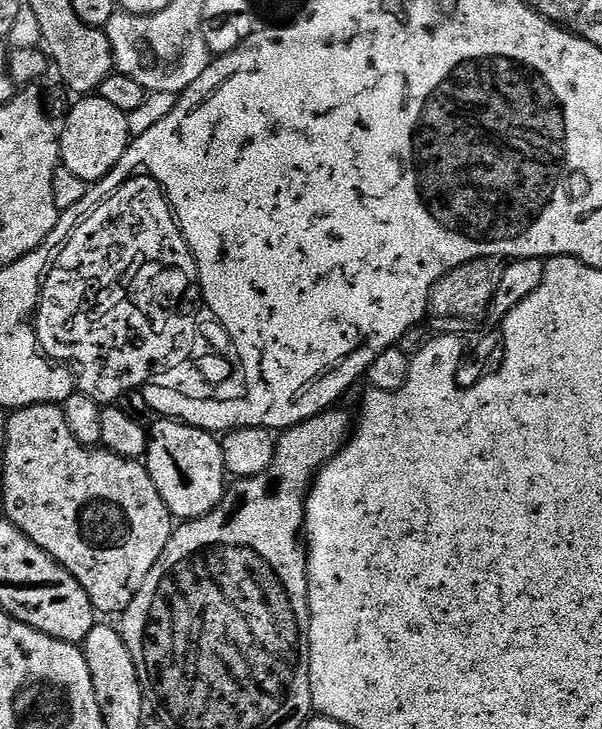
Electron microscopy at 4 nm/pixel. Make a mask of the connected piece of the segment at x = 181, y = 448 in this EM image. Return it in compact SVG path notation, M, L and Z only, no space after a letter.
M160 418L155 422L157 424L148 432L146 467L162 502L177 521L187 522L204 516L220 503L226 491L226 469L221 441L211 432L191 428L189 424L182 424L178 420Z

